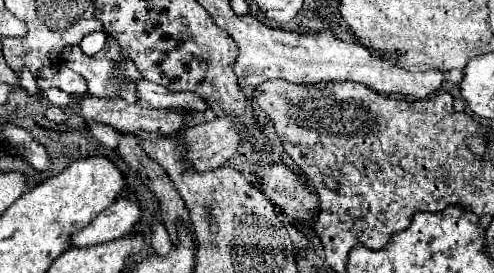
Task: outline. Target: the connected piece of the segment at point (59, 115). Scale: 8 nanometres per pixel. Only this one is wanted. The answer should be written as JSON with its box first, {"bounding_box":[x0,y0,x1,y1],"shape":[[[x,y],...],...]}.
{"bounding_box":[46,107,68,123],"shape":[[[48,107],[46,109],[46,117],[52,121],[52,123],[66,123],[68,119],[68,111],[64,107]]]}

